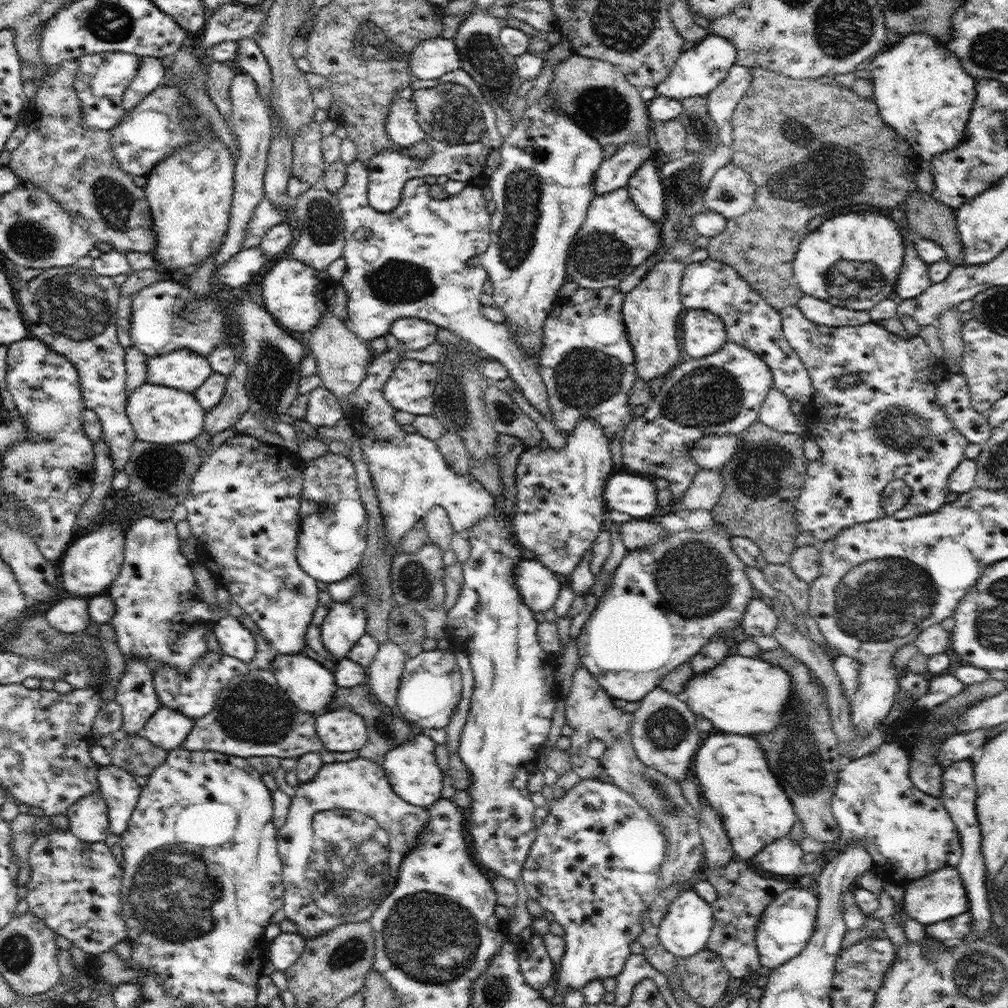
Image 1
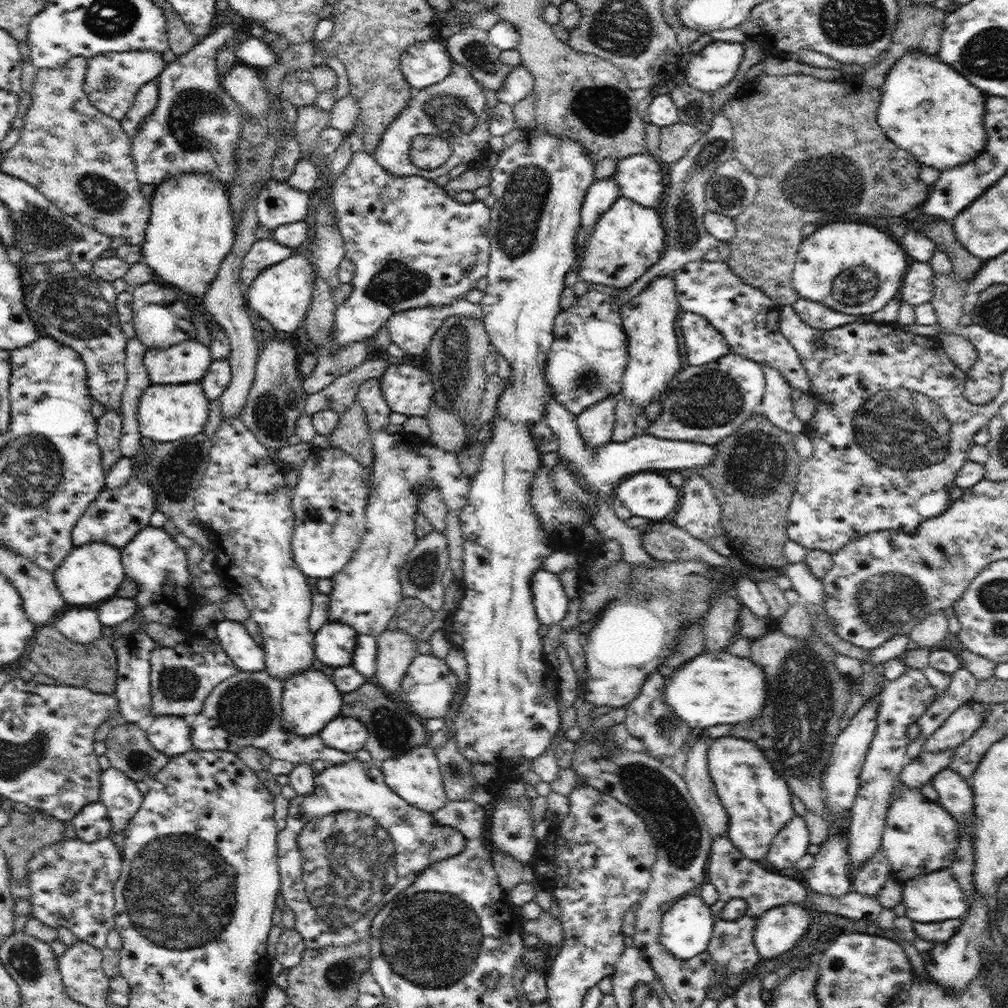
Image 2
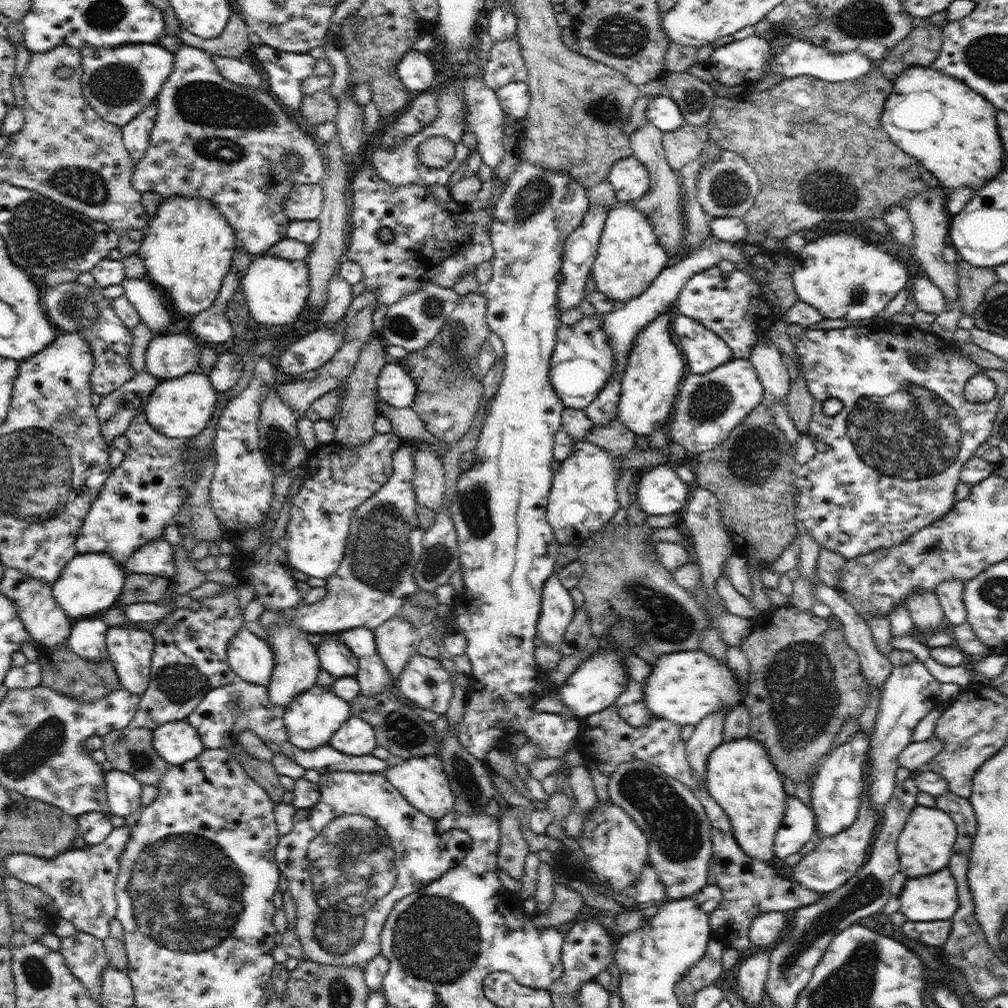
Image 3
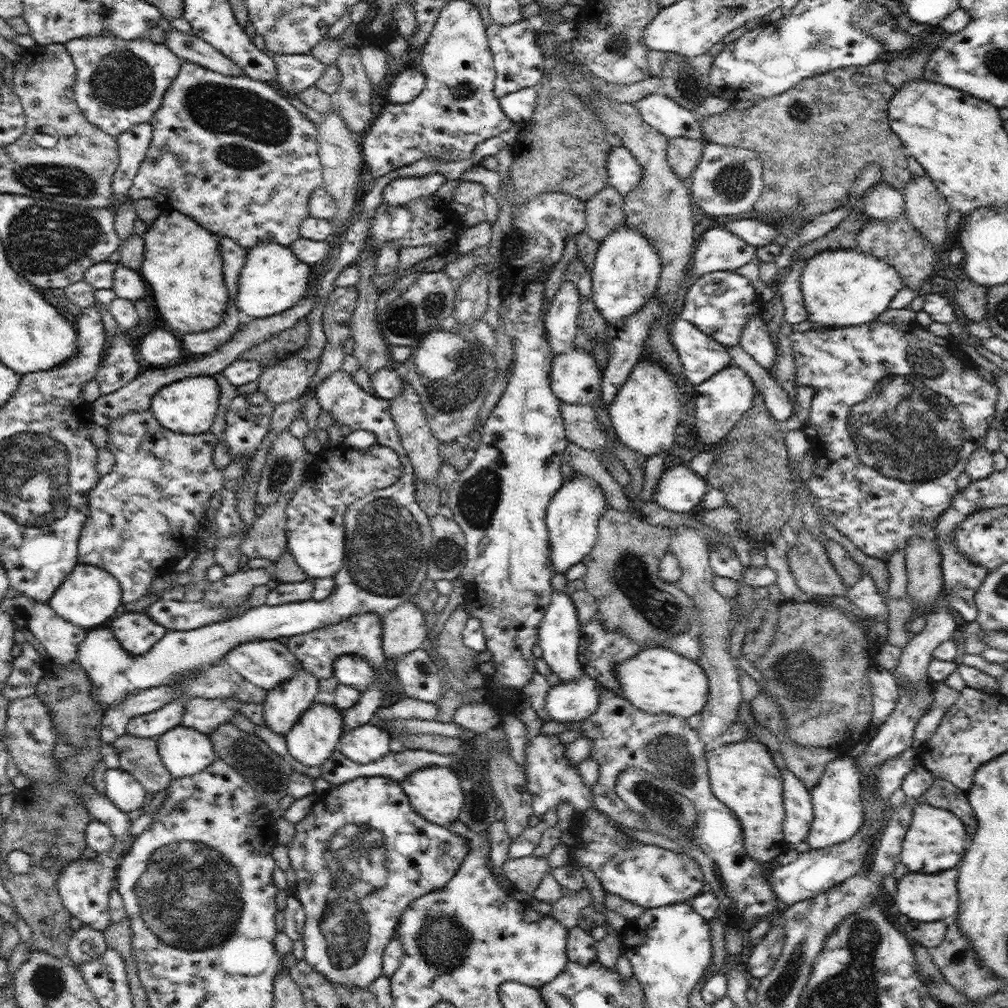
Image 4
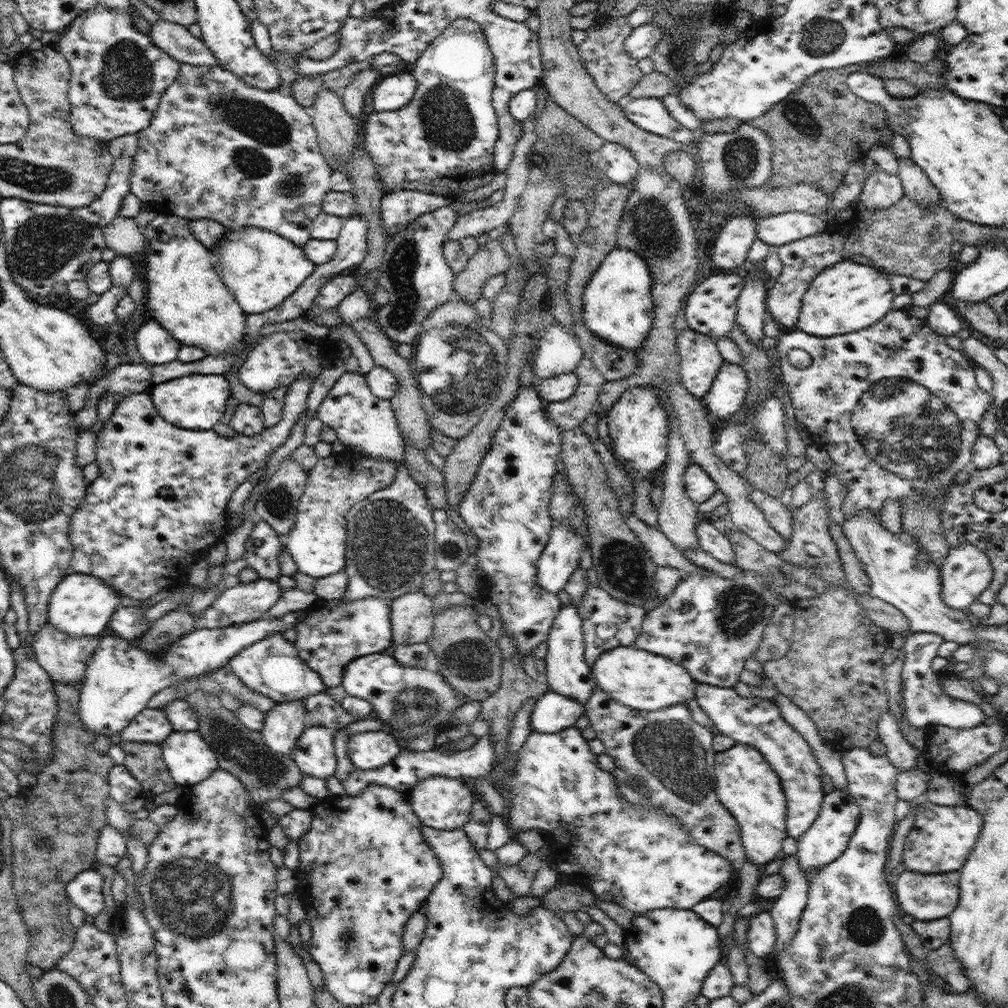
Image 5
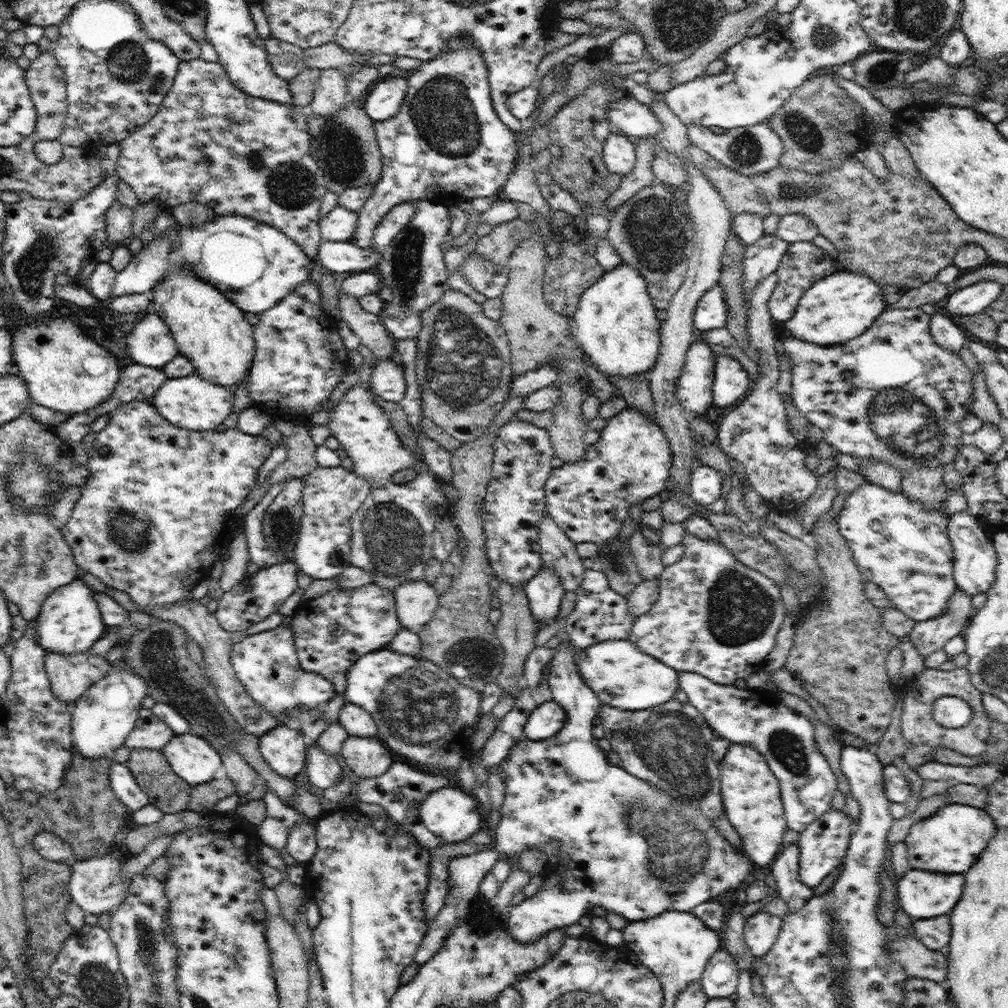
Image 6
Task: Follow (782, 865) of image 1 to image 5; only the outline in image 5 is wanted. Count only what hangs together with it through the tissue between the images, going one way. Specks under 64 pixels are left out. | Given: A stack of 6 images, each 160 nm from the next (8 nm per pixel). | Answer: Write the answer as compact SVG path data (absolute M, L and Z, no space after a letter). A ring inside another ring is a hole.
M700 682L696 685L695 699L708 718L714 722L714 731L733 738L736 743L753 746L764 755L766 762L780 777L786 794L787 833L792 838L799 839L820 815L825 794L820 786L823 768L817 761L811 744L786 722L773 700L740 697L733 687Z

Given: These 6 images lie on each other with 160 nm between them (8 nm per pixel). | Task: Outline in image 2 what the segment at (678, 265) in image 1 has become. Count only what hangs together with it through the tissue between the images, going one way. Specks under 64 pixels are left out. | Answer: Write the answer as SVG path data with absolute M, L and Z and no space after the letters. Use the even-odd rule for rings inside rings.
M669 275L658 276L646 290L641 290L638 296L621 306L622 325L628 337L628 364L621 392L642 410L647 404L658 400L668 390L668 383L684 368L674 331L678 312L680 304L676 298L674 277Z

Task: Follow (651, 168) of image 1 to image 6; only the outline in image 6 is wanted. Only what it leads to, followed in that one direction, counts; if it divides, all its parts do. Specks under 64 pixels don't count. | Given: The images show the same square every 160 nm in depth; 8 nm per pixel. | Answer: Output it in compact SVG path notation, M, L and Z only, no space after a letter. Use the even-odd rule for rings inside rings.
M612 131L603 146L603 161L609 174L627 175L635 165L635 144L627 135Z

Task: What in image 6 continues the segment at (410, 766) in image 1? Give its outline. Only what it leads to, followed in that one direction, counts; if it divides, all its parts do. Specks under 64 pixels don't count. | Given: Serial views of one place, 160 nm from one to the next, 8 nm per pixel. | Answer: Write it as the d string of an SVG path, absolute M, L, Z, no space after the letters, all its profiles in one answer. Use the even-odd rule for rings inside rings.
M448 784L446 787L438 788L438 790L430 793L422 801L422 805L418 809L418 812L420 812L419 822L424 824L432 834L440 837L443 842L470 842L471 836L478 833L482 828L482 816L478 812L478 805L472 794L462 791L458 786L452 787Z

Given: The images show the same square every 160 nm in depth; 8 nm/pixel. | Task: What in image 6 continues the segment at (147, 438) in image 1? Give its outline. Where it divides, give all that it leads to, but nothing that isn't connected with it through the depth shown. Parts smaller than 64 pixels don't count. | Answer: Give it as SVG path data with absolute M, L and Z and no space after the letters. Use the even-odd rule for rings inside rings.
M195 373L186 377L166 380L151 403L174 426L197 431L214 431L223 428L222 422L233 412L233 389L214 385Z

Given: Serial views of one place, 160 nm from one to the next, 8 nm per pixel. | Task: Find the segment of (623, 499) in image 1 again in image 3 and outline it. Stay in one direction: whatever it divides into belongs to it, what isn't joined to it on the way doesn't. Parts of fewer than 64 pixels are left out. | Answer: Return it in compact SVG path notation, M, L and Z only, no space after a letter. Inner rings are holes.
M668 462L656 465L637 475L638 503L647 515L680 511L691 494L693 485L685 483Z

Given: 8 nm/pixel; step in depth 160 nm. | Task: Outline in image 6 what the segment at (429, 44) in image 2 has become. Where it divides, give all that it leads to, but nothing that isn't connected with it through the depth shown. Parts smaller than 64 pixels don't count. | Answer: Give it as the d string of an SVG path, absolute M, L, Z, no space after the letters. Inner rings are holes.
M388 76L371 88L363 108L373 121L388 120L402 108L407 90L406 79Z

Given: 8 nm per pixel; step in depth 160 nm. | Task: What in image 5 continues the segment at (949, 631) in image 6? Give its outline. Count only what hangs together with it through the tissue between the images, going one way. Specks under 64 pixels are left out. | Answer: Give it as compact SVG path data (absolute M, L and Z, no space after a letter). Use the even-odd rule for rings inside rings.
M911 632L903 646L905 661L902 667L902 708L906 721L914 728L931 729L936 726L950 729L973 729L984 722L980 706L948 696L938 684L938 675L932 670L933 658L945 640L931 632Z

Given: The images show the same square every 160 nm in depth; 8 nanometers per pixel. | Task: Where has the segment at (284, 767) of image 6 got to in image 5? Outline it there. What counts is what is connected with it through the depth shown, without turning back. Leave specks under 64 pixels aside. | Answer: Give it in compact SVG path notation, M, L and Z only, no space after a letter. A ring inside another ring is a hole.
M305 698L291 700L290 702L277 702L277 705L272 710L265 713L261 735L272 752L290 755L306 727Z

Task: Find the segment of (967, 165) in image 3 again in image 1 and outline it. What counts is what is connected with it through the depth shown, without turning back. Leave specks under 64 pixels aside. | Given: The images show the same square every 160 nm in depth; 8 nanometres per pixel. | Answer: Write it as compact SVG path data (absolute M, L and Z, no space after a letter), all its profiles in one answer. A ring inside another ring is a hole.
M915 32L896 44L888 44L865 65L856 68L856 74L862 74L873 82L872 97L882 120L908 142L922 160L930 161L937 154L956 148L964 140L976 98L975 78L966 74L960 59L929 32Z

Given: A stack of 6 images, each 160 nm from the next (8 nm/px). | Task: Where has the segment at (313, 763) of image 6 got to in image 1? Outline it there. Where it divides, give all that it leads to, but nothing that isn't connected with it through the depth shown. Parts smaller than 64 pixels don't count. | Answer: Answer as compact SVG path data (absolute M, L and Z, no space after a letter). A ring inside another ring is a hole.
M300 652L296 654L277 654L273 658L272 671L280 688L297 708L303 710L303 712L309 712L315 717L327 711L327 706L333 701L338 686L333 672L325 668L322 663Z

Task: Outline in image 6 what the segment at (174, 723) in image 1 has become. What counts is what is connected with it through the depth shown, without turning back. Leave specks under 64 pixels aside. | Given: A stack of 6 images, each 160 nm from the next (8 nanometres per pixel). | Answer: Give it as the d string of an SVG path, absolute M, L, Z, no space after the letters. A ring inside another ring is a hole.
M192 731L175 734L161 751L172 770L191 786L214 779L214 772L223 764L221 754L210 742Z

